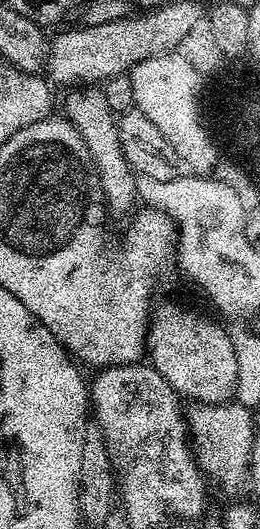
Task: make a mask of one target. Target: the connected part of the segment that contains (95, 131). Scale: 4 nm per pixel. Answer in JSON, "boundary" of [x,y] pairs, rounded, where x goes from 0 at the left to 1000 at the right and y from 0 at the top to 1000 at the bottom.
{"boundary":[[[388,166],[285,168],[258,180],[265,181],[246,195],[254,202],[250,223],[304,251],[335,278],[338,295],[354,302],[385,359],[400,365],[412,397],[427,405],[435,399],[446,406],[485,405],[481,408],[488,408],[512,397],[508,382],[523,384],[531,376],[523,331],[508,318],[492,314],[481,293],[469,289],[462,242],[442,212],[412,197]]]}

